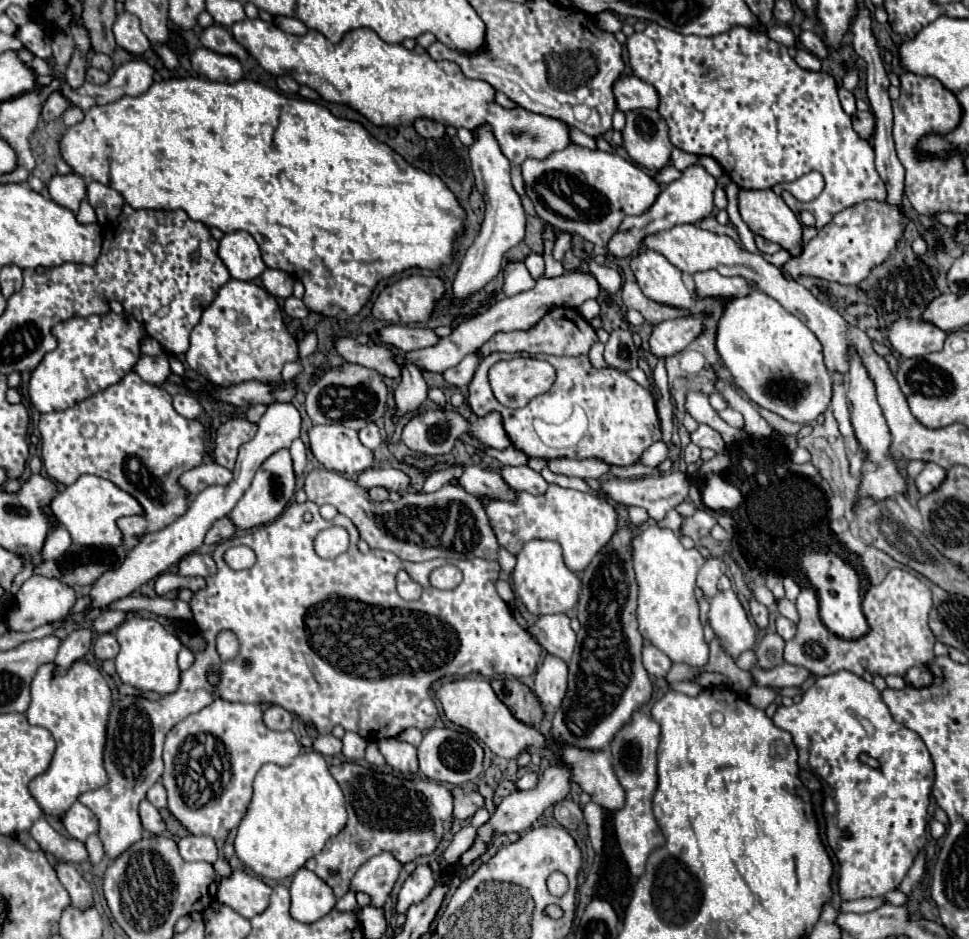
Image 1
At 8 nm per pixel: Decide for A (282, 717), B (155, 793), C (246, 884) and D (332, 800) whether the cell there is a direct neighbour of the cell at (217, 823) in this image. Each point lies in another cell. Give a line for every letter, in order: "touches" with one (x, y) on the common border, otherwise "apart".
A: touches (269, 727)
B: touches (165, 791)
C: apart
D: touches (255, 776)

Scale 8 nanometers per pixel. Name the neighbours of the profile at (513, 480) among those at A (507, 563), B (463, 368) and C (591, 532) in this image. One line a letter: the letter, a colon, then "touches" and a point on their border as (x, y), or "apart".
A: apart
B: apart
C: touches (534, 493)

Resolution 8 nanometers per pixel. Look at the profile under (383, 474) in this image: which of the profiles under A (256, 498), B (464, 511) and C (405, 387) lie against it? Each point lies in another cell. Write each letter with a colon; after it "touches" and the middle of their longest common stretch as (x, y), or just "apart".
A: apart
B: touches (359, 485)
C: apart

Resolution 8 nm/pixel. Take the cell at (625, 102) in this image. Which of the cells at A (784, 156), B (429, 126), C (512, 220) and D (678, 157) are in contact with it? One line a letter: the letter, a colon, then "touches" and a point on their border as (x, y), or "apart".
A: touches (651, 85)
B: apart
C: apart
D: apart

